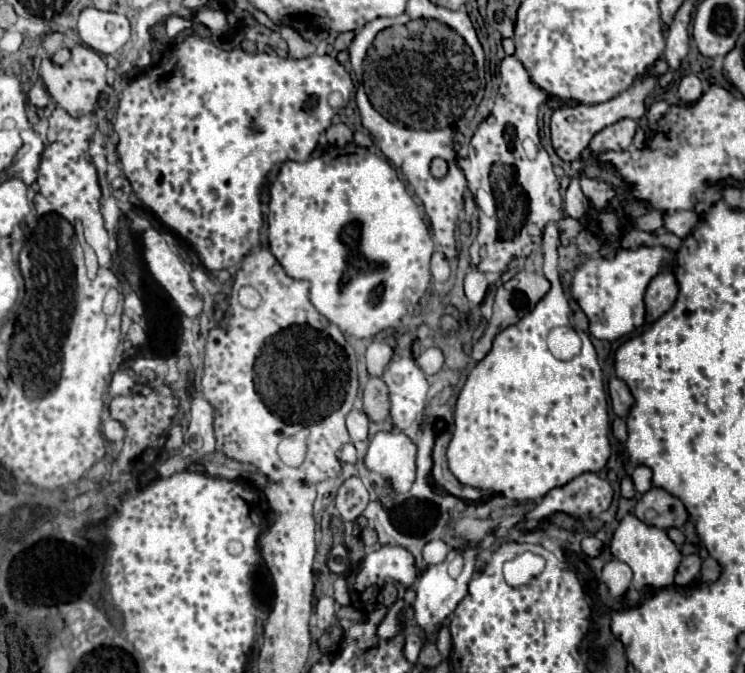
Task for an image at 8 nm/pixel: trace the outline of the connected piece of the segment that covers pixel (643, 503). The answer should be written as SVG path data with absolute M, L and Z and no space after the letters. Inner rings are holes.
M651 488L647 494L643 494L643 498L637 502L635 506L635 516L639 520L643 520L645 524L649 526L657 526L657 528L681 528L687 518L689 518L689 512L685 508L685 504L669 494L667 490L663 488ZM647 510L655 510L659 516L647 520Z

